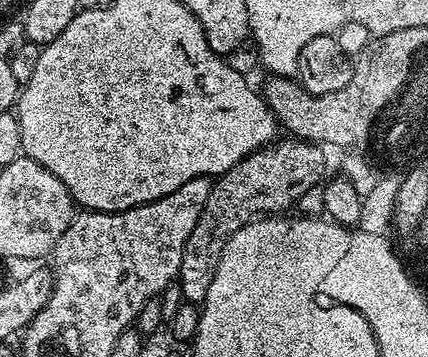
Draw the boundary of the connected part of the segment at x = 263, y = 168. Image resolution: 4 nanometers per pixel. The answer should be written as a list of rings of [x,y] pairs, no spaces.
[[[297,139],[282,140],[275,140],[263,149],[249,153],[244,159],[240,159],[240,163],[233,165],[228,172],[223,173],[211,184],[208,203],[204,203],[204,211],[200,211],[200,219],[196,219],[196,227],[192,227],[192,235],[188,235],[188,243],[180,259],[180,271],[176,282],[182,288],[183,302],[201,303],[205,299],[208,295],[208,283],[212,283],[212,275],[220,263],[220,255],[228,239],[232,239],[232,235],[236,235],[240,227],[263,215],[281,214],[289,210],[286,209],[289,205],[297,206],[301,196],[312,187],[316,187],[316,179],[320,179],[327,172],[326,157],[317,144]]]

